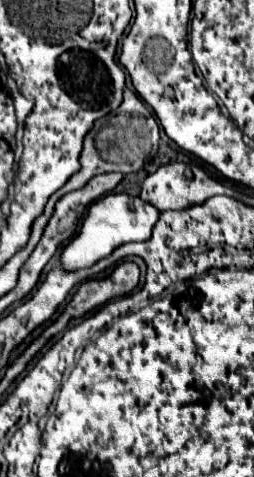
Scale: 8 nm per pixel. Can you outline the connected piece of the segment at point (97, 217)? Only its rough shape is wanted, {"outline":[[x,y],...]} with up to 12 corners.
{"outline":[[109,194],[89,206],[63,246],[65,272],[145,242],[157,208]]}

